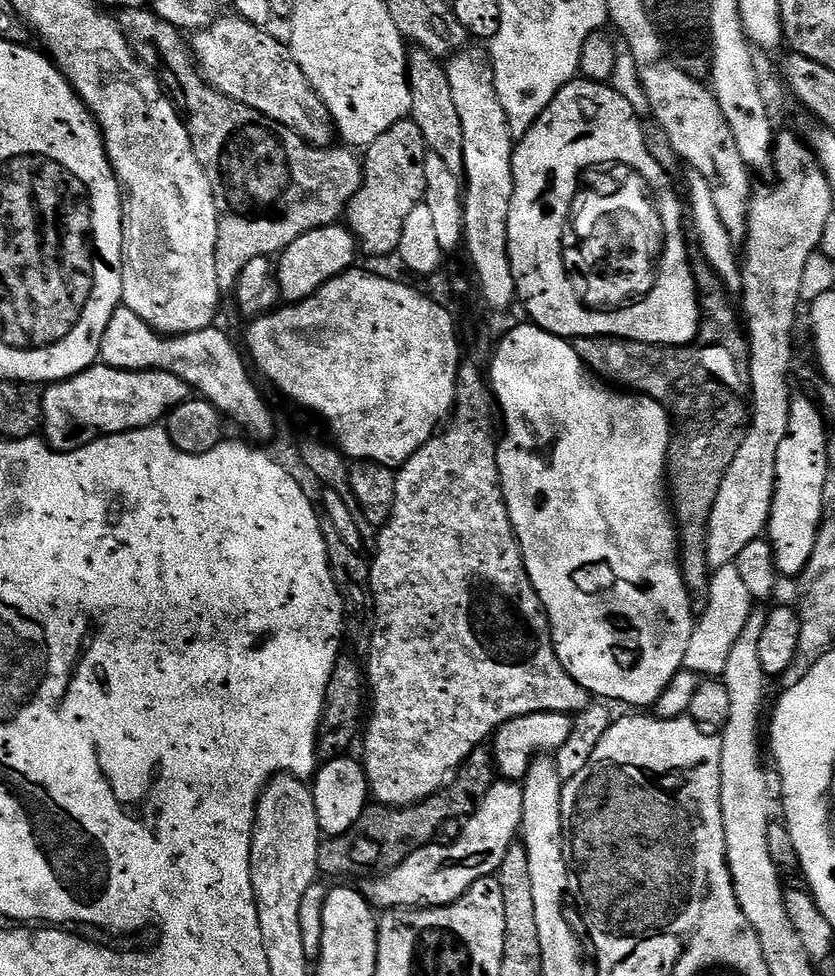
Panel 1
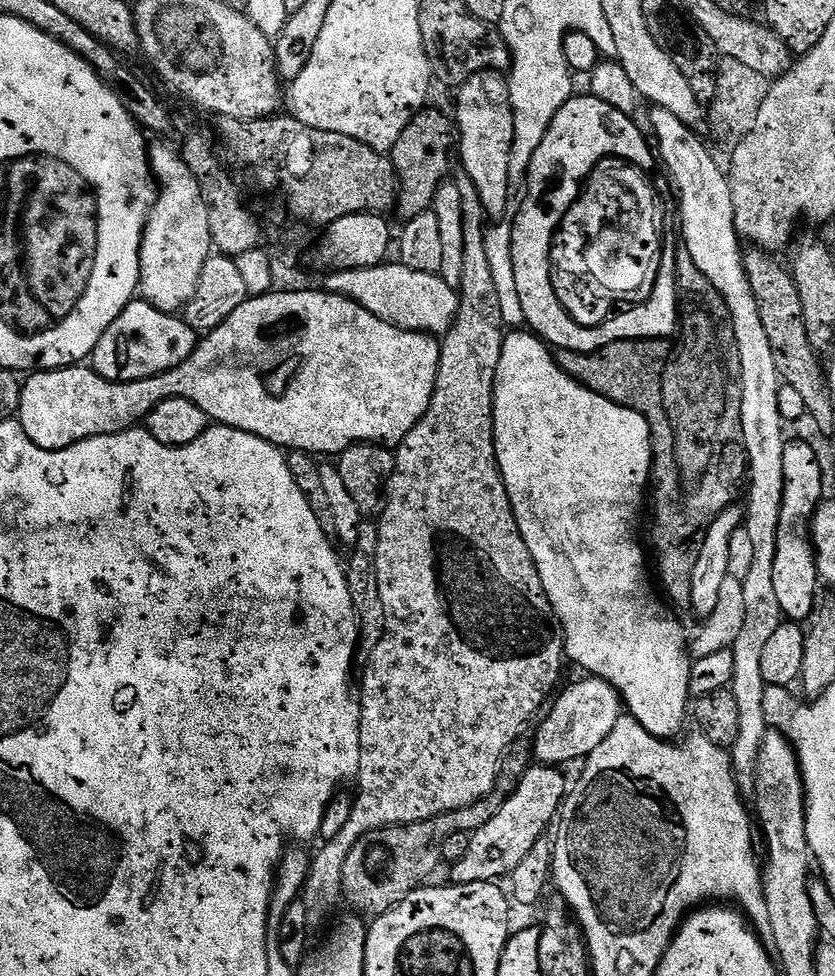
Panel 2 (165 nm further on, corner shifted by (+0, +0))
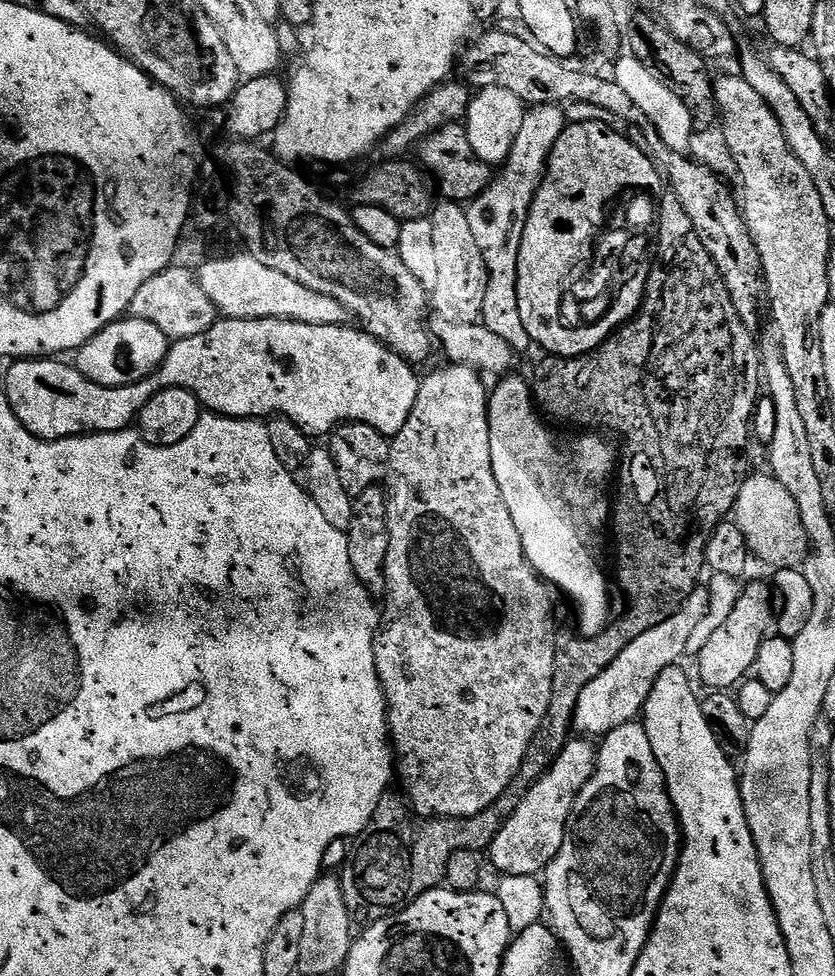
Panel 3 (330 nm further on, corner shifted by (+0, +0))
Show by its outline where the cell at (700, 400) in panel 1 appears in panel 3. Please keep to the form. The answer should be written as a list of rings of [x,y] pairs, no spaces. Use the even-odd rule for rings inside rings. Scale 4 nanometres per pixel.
[[[671,190],[665,191],[664,195],[660,197],[660,203],[658,205],[658,248],[659,244],[660,256],[658,252],[658,259],[652,265],[652,273],[648,275],[646,283],[642,288],[644,300],[640,304],[640,311],[635,313],[626,324],[617,328],[593,352],[587,352],[581,356],[545,355],[543,357],[544,361],[537,366],[536,373],[530,376],[533,401],[537,409],[545,417],[553,416],[554,419],[565,420],[568,424],[581,424],[581,429],[584,430],[604,430],[600,428],[609,428],[612,432],[620,432],[621,438],[625,440],[624,452],[622,448],[622,459],[618,464],[620,493],[617,496],[615,493],[614,503],[610,508],[610,532],[611,535],[612,532],[616,535],[617,560],[614,580],[615,583],[616,580],[620,583],[620,588],[624,591],[624,600],[628,603],[624,608],[624,616],[618,617],[617,620],[615,617],[609,623],[608,627],[596,636],[573,634],[569,640],[561,639],[557,643],[556,661],[554,662],[554,682],[552,683],[550,706],[546,710],[546,718],[542,718],[542,726],[534,734],[534,738],[526,750],[526,758],[522,762],[518,774],[513,778],[512,785],[489,808],[461,820],[425,818],[415,815],[411,807],[399,795],[396,797],[392,796],[393,794],[385,794],[381,798],[378,810],[374,810],[370,822],[360,832],[360,835],[351,841],[352,849],[348,852],[348,865],[345,866],[344,872],[342,871],[342,875],[340,876],[342,894],[346,900],[346,906],[353,917],[360,918],[360,916],[365,916],[365,921],[371,922],[381,920],[384,916],[391,916],[393,912],[411,904],[413,900],[417,900],[423,892],[441,887],[444,875],[446,874],[446,862],[450,862],[450,854],[454,854],[454,850],[470,850],[471,852],[483,853],[492,847],[498,830],[502,830],[502,826],[508,821],[508,816],[514,814],[514,810],[520,804],[520,797],[528,793],[533,784],[539,780],[542,773],[547,772],[548,767],[558,758],[561,750],[567,746],[570,733],[574,728],[572,715],[576,712],[576,703],[582,694],[582,690],[586,690],[588,683],[594,678],[598,678],[598,674],[602,674],[602,670],[606,670],[606,666],[610,666],[610,662],[614,662],[614,658],[618,658],[618,654],[622,650],[626,650],[628,643],[634,638],[638,638],[638,634],[646,634],[646,630],[650,630],[654,626],[666,622],[666,618],[673,616],[686,602],[686,598],[690,598],[692,591],[701,583],[700,571],[705,571],[706,568],[704,551],[708,545],[708,539],[711,538],[713,530],[727,517],[724,515],[727,512],[729,515],[736,507],[736,499],[740,493],[740,487],[744,484],[750,472],[750,469],[748,469],[748,460],[744,457],[744,451],[748,448],[748,423],[752,420],[752,411],[756,408],[756,399],[759,398],[760,392],[762,396],[762,352],[759,347],[756,349],[756,340],[752,337],[755,336],[753,329],[747,328],[742,322],[738,310],[734,310],[734,302],[730,302],[730,290],[726,290],[726,282],[722,278],[722,274],[718,270],[714,258],[710,258],[710,250],[706,250],[706,246],[702,246],[702,242],[690,222],[690,214],[686,214],[686,210],[682,210],[682,202],[678,202],[678,198]]]

